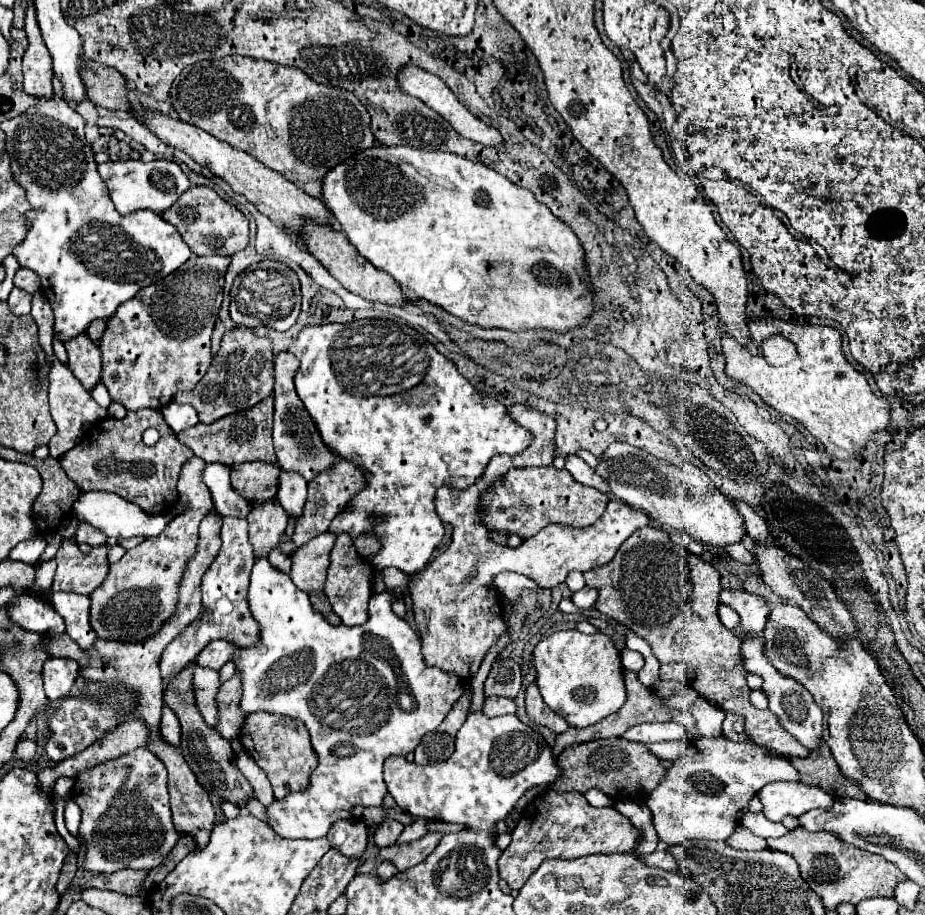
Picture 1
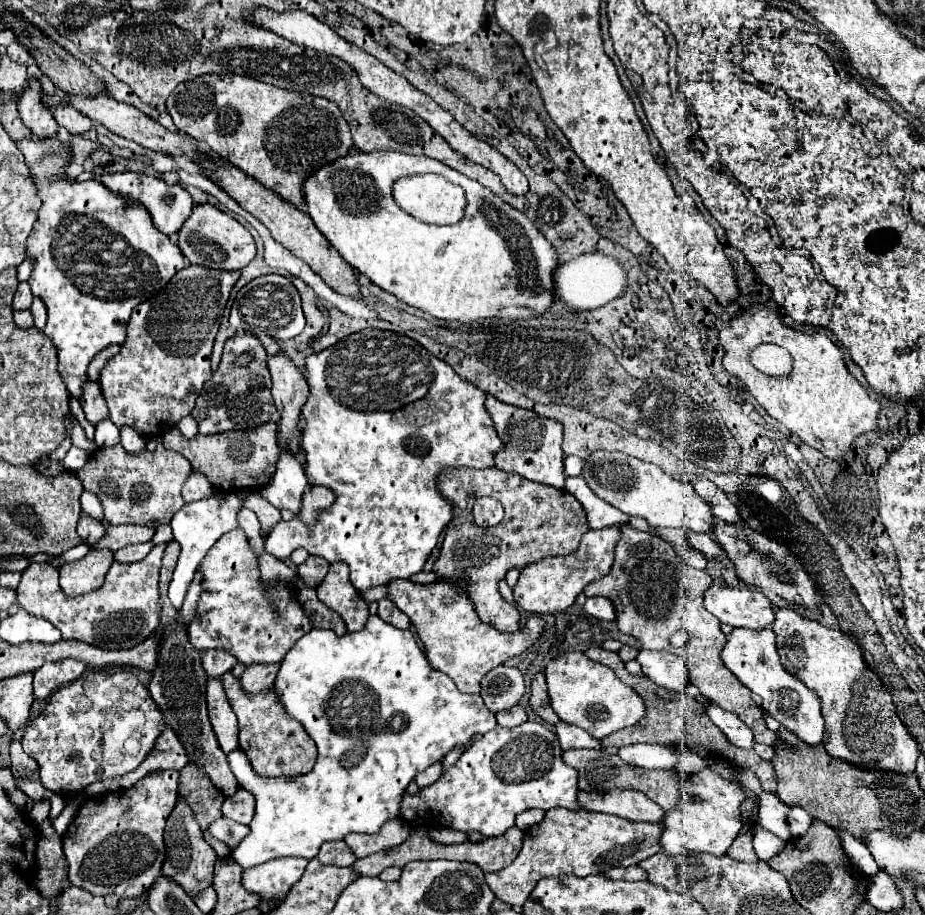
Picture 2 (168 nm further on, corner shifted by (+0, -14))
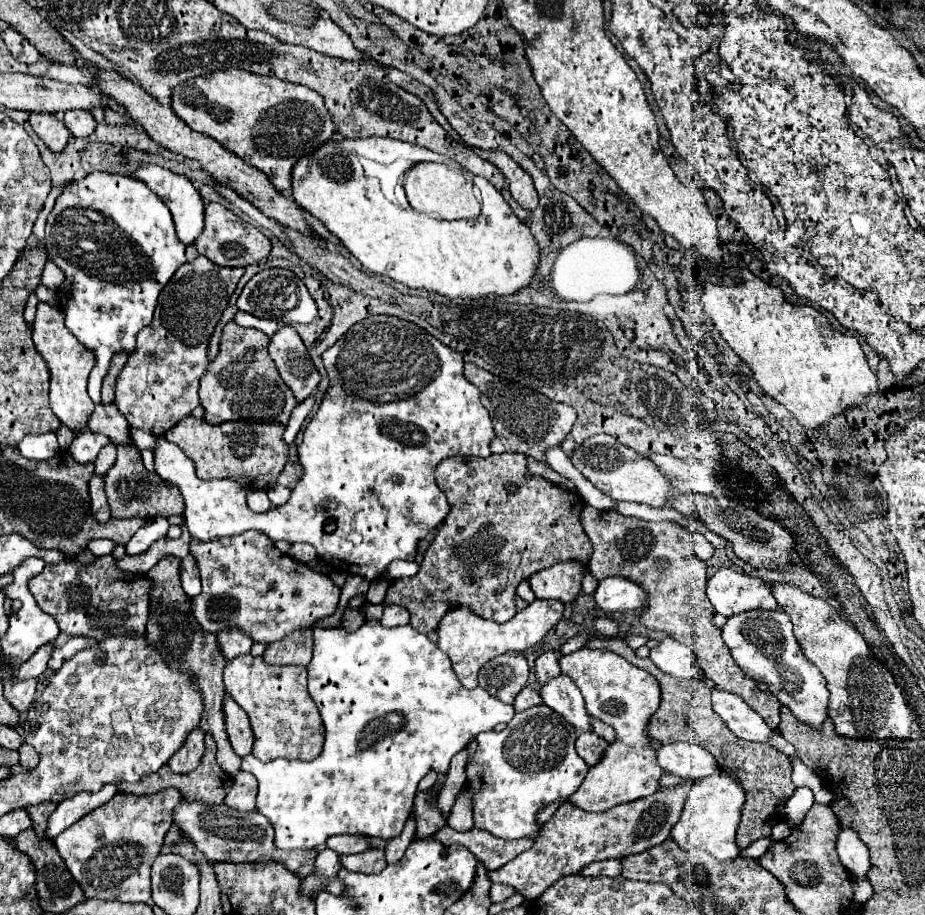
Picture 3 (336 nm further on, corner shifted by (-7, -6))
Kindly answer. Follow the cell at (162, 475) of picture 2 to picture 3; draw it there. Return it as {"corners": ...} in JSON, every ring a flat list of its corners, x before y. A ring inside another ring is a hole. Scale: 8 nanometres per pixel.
{"corners":[[131,443,129,445,117,445,117,461,107,471,103,481,105,481,107,499,109,499,109,505,111,505,111,517,153,519,153,517,159,517,159,515,163,515,163,517,183,515,181,491,177,491,175,487,161,481,161,477,155,471,147,471,143,461,141,461,139,449,133,447]]}

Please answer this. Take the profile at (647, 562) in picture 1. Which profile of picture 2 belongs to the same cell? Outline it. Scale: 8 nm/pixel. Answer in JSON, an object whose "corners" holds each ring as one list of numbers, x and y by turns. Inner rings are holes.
{"corners":[[622,525,620,531,622,537,616,543,616,557,610,573,600,577,598,581,588,583,584,587,584,593,588,597,610,597,616,607,618,629,636,637,644,645,644,649,666,649,682,655,690,671,690,683,694,683,708,701,716,703,722,709,736,711,736,715,752,729,758,743,774,747,778,735,766,727,762,709,752,705,750,689,734,679,734,675,726,671,720,659,726,635,720,631,720,621,702,607,702,595,706,587,712,585,712,577,700,569,686,565,684,559,676,553,674,545,666,543,658,535,636,531,630,525],[678,629,686,629,692,635,684,649,678,649,670,643,670,637]]}

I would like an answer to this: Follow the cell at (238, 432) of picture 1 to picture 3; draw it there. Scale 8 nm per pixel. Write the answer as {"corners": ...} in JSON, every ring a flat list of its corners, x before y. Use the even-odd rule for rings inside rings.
{"corners":[[189,415,169,429,165,437,167,441,179,445,179,449,195,463,199,479,233,479,245,489,267,491,275,487,277,477,287,463,289,445,283,441,283,431,285,427,281,423,227,421,221,425,209,425,205,419]]}

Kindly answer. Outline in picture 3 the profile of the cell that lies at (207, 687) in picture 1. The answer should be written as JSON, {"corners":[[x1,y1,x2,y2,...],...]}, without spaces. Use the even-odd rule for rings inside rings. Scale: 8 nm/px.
{"corners":[[225,693,223,697,223,711,225,711,225,725,233,751,241,757,251,753,253,731,249,725,249,717,241,707,237,707,237,703,233,703,233,699,229,699,229,693]]}

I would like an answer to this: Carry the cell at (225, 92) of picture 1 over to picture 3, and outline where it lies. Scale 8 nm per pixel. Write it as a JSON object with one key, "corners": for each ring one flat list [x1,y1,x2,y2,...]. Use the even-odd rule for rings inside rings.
{"corners":[[235,69,193,77,177,85,171,95,171,107,179,119,219,141,247,165,261,169,277,191,291,191,293,163,337,133,323,101,305,85]]}

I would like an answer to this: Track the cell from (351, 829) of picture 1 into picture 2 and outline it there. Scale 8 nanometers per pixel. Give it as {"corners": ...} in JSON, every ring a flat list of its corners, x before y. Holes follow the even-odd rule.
{"corners":[[344,841,324,843,318,851,318,859,324,865,338,865,338,867,350,867,356,861,354,853,346,847]]}

